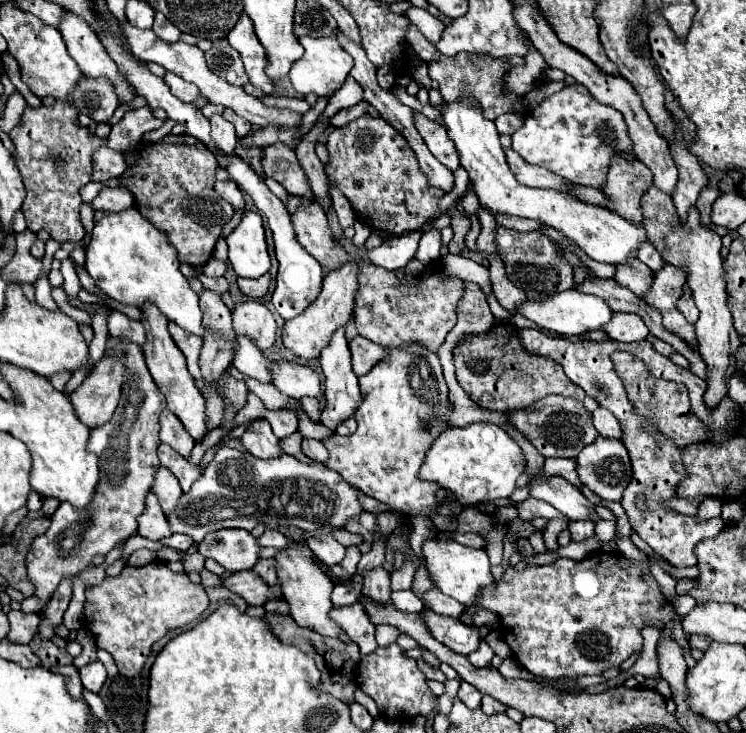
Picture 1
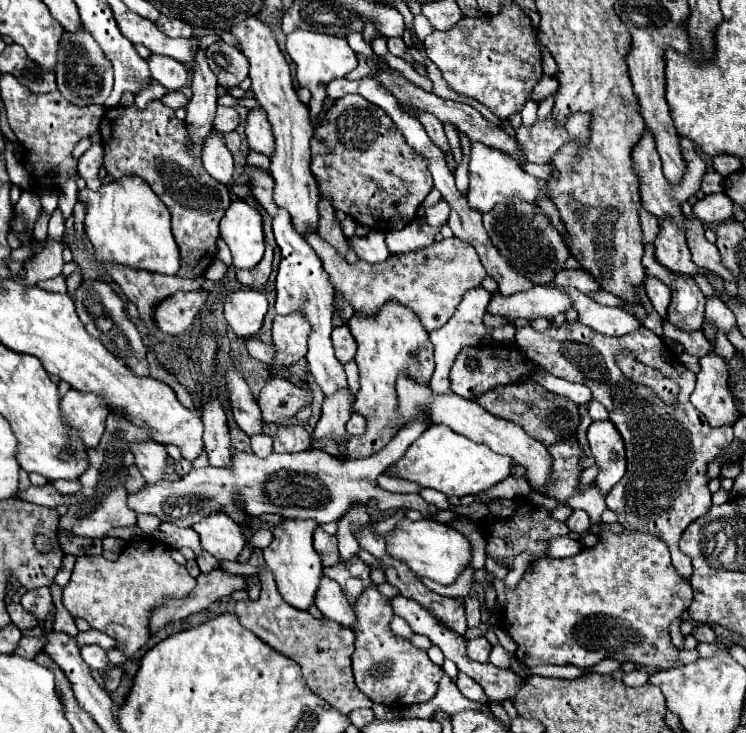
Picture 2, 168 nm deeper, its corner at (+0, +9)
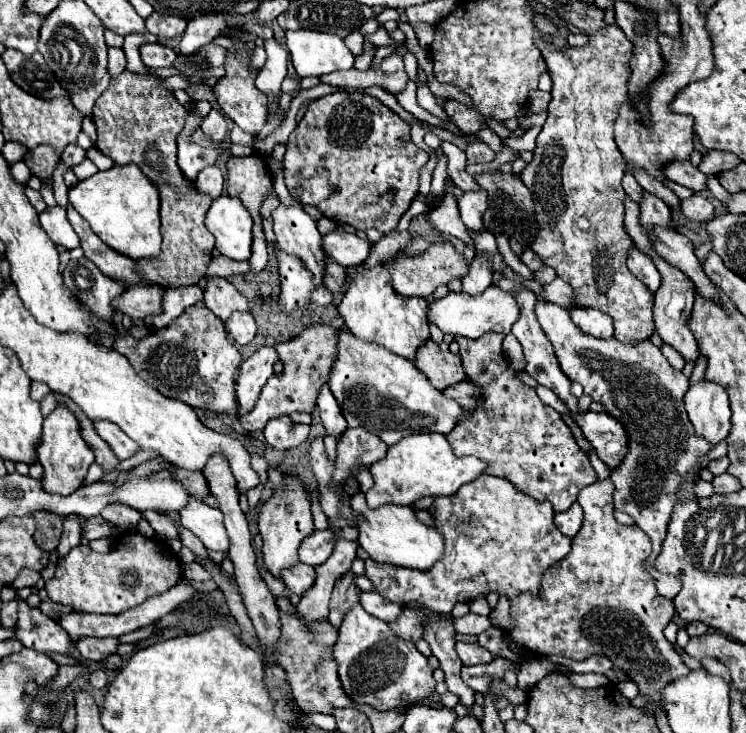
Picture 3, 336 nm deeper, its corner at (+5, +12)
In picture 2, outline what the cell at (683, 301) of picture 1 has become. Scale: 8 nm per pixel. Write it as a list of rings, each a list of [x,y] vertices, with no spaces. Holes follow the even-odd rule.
[[[653,243],[645,245],[643,267],[649,275],[659,277],[671,289],[671,303],[669,303],[665,321],[669,321],[671,325],[675,325],[681,331],[701,329],[703,323],[699,323],[699,317],[705,319],[707,299],[701,293],[699,285],[689,275],[673,275],[673,271],[665,271],[665,267],[661,267],[661,263],[657,263],[653,251],[655,251]]]

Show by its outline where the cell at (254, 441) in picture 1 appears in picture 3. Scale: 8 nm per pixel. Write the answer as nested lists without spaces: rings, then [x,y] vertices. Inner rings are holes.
[[[198,302],[182,312],[170,326],[162,330],[154,330],[144,340],[136,340],[132,334],[118,334],[114,350],[124,354],[132,366],[136,368],[138,376],[144,378],[148,384],[152,384],[156,390],[160,390],[168,398],[182,400],[188,406],[194,408],[208,408],[212,412],[222,414],[238,414],[238,400],[236,400],[236,374],[242,362],[240,352],[236,346],[226,338],[224,324],[220,324],[220,318],[214,316],[204,302]]]

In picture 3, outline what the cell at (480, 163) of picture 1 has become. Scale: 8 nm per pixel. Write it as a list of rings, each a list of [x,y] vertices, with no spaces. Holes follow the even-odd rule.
[[[484,190],[480,192],[464,192],[464,196],[458,198],[458,208],[462,222],[466,228],[482,230],[482,214],[488,207],[488,194]]]

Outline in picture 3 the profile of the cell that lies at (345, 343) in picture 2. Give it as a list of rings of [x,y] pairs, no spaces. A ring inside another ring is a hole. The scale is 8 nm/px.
[[[312,324],[294,340],[276,344],[276,352],[280,352],[284,372],[282,376],[272,376],[264,384],[254,410],[240,416],[240,424],[246,432],[262,430],[264,424],[272,418],[286,416],[292,412],[312,412],[316,408],[318,388],[330,374],[330,368],[338,356],[338,330],[328,324]]]

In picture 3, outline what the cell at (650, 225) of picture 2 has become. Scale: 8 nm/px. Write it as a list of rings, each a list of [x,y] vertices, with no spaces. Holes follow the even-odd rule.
[[[624,176],[622,178],[622,186],[624,186],[624,190],[626,190],[626,194],[636,202],[636,204],[640,204],[642,202],[642,198],[644,198],[644,188],[634,180],[634,176]]]

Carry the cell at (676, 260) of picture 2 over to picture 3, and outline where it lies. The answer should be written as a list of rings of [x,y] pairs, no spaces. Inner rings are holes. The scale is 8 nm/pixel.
[[[644,192],[644,204],[640,204],[640,222],[648,232],[656,226],[670,228],[670,208],[656,196]]]

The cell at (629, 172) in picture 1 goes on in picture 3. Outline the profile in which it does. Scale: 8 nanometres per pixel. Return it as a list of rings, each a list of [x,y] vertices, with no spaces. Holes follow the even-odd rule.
[[[604,24],[600,30],[588,34],[588,44],[580,48],[566,46],[558,50],[544,38],[536,38],[534,42],[540,48],[552,76],[552,100],[548,104],[548,120],[536,138],[534,158],[520,174],[522,182],[534,196],[536,220],[540,224],[532,250],[544,260],[546,266],[552,266],[556,274],[574,288],[574,304],[600,308],[614,318],[614,338],[622,342],[646,340],[654,332],[652,294],[626,268],[634,242],[624,230],[624,160],[620,160],[620,150],[614,142],[618,108],[628,100],[626,82],[628,60],[634,50],[632,42],[616,24]]]

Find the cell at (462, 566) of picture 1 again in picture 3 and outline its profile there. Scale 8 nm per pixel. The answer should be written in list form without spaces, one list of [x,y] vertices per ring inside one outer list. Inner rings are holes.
[[[358,492],[350,498],[350,506],[356,512],[364,514],[364,518],[358,522],[358,530],[360,530],[358,544],[364,546],[364,550],[370,554],[372,560],[426,572],[442,558],[442,554],[444,554],[444,536],[436,528],[426,526],[424,522],[420,522],[410,506],[386,504],[386,506],[380,506],[376,510],[370,510],[366,506],[366,500],[364,500],[362,492]]]

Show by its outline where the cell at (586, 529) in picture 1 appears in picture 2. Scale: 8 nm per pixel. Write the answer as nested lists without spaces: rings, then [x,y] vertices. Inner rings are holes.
[[[573,511],[573,513],[571,513],[571,517],[569,517],[565,523],[567,523],[569,531],[579,533],[579,535],[583,535],[583,533],[587,533],[587,531],[591,529],[589,515],[587,515],[585,511]]]

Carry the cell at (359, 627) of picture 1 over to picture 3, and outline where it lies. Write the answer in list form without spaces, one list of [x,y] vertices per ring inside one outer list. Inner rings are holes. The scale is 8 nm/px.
[[[298,564],[296,568],[290,568],[288,572],[284,572],[284,582],[286,582],[286,586],[288,586],[294,594],[302,596],[302,594],[306,594],[306,592],[314,586],[314,582],[316,582],[316,572],[314,572],[314,568],[308,566],[308,564]]]

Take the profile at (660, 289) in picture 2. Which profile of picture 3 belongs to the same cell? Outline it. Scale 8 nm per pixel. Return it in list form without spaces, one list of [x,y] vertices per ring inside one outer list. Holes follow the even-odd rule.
[[[632,248],[632,250],[630,250],[628,270],[630,270],[638,280],[642,280],[642,284],[646,284],[652,294],[660,288],[660,274],[656,272],[652,260],[650,260],[648,256],[644,256],[638,248]]]

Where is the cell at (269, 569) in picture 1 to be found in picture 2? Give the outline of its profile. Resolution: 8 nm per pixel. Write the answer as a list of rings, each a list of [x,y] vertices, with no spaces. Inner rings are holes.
[[[263,569],[259,579],[263,587],[259,599],[245,605],[237,605],[237,607],[243,607],[243,609],[237,609],[237,613],[241,613],[237,615],[241,625],[253,631],[263,643],[273,647],[277,653],[287,655],[289,659],[299,663],[303,679],[307,681],[309,689],[315,695],[319,695],[323,701],[327,701],[331,707],[341,711],[343,715],[349,715],[353,709],[359,709],[359,707],[371,707],[373,701],[357,689],[351,673],[351,655],[353,655],[353,643],[355,643],[353,631],[349,627],[341,627],[339,623],[333,623],[331,619],[321,621],[307,611],[299,611],[287,605],[277,591],[273,573],[269,573],[267,569]]]

